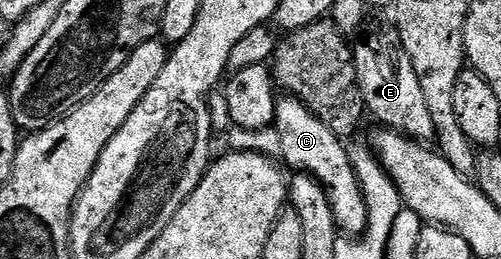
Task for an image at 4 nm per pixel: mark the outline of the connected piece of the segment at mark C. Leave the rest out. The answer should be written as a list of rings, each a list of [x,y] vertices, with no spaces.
[[[293,97],[278,99],[272,125],[280,133],[281,162],[287,168],[295,167],[295,172],[311,175],[321,187],[325,187],[339,232],[346,237],[366,234],[368,209],[364,205],[360,181],[356,181],[356,173],[352,169],[347,144],[336,133],[332,133],[332,129],[328,129],[320,117],[313,115],[299,99]]]

